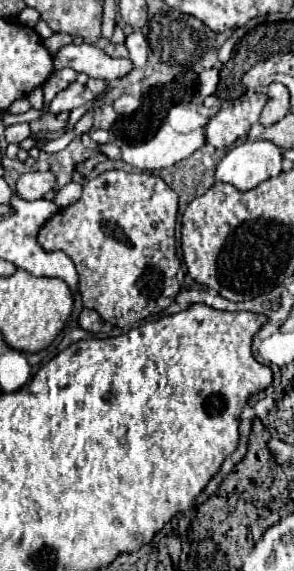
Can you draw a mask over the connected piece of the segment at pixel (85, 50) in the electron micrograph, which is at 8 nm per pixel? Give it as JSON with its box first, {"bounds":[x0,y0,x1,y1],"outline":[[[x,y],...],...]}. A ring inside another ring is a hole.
{"bounds":[53,45,133,81],"outline":[[[67,45],[53,57],[55,69],[73,67],[77,73],[87,73],[93,79],[115,81],[131,73],[133,63],[131,59],[123,57],[109,57],[103,49],[95,45]]]}

